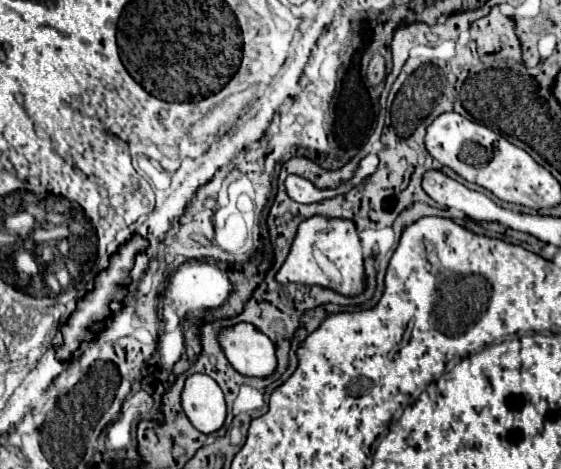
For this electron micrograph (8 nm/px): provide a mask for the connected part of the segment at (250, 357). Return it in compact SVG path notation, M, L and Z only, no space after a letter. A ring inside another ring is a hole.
M236 324L220 330L220 344L228 362L242 376L266 378L276 370L276 348L272 340L252 324Z

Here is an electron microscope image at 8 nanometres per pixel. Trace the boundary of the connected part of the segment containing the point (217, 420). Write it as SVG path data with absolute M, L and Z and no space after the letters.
M192 374L182 392L182 408L202 434L214 434L224 426L226 402L220 386L206 374Z

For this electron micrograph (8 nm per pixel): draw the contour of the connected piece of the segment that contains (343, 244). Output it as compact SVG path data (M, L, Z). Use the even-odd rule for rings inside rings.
M312 216L304 220L298 228L298 234L294 238L286 262L276 274L276 280L280 284L298 282L306 286L322 286L344 296L362 294L366 288L366 272L356 226L350 220L324 218L324 216Z

